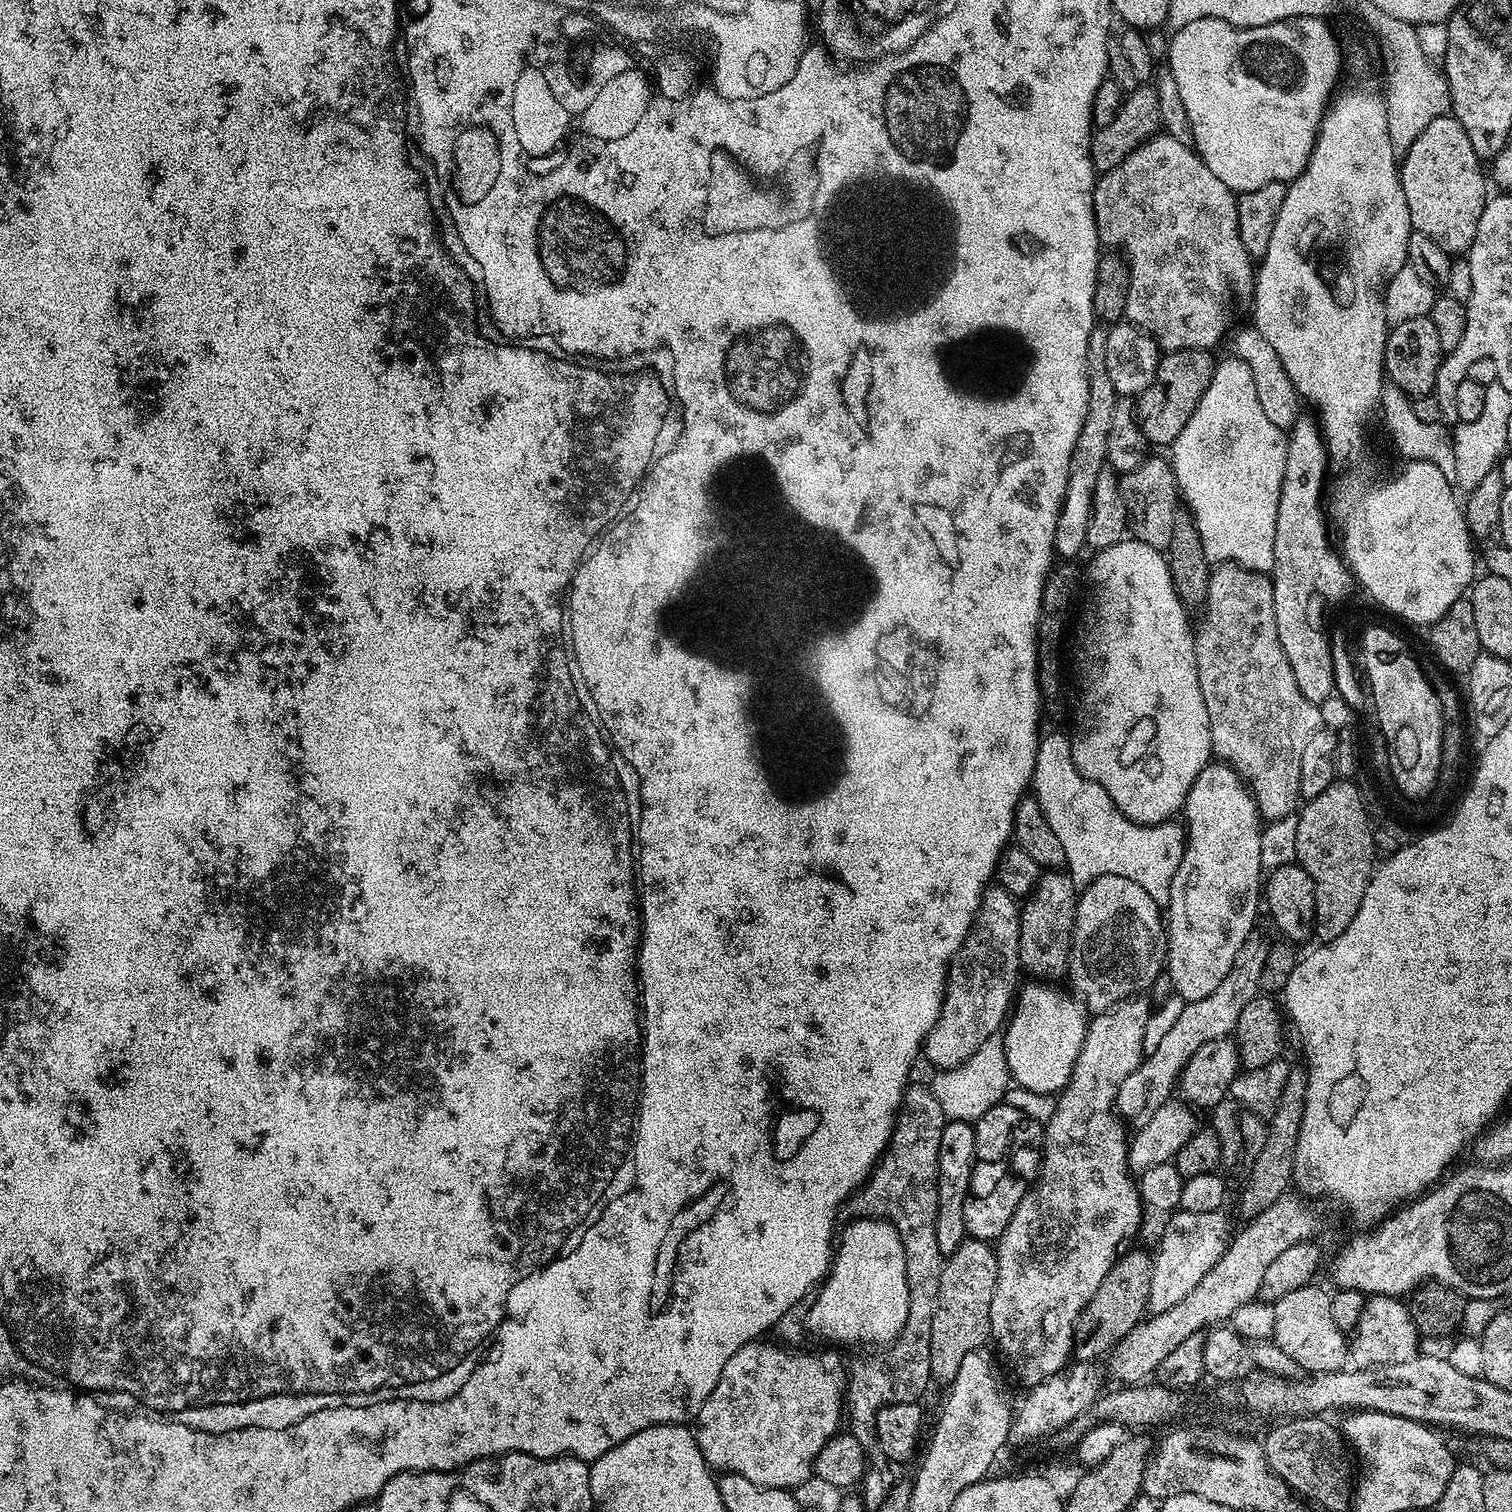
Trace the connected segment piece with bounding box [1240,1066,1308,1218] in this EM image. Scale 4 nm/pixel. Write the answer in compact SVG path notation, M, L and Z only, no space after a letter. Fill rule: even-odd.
M1289 1067L1278 1110L1274 1110L1274 1114L1266 1120L1266 1142L1258 1153L1252 1173L1243 1181L1241 1187L1244 1189L1240 1192L1240 1212L1244 1218L1258 1215L1262 1210L1266 1210L1266 1206L1274 1206L1274 1202L1278 1202L1278 1198L1282 1198L1289 1191L1294 1170L1294 1150L1298 1146L1298 1130L1302 1126L1302 1110L1306 1102L1307 1081L1308 1073L1303 1067Z

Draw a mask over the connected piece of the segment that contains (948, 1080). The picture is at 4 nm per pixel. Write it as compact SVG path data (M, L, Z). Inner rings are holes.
M993 1038L980 1047L968 1062L957 1067L943 1069L930 1081L932 1093L937 1098L947 1121L966 1121L973 1123L986 1112L1005 1099L1008 1084L1011 1083L1009 1066L1005 1060L1003 1045Z

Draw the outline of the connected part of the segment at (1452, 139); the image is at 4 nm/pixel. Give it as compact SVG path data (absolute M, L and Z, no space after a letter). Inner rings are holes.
M1449 114L1434 118L1418 138L1414 138L1414 146L1403 153L1402 163L1399 165L1402 194L1406 194L1406 207L1410 209L1410 222L1413 229L1426 238L1438 242L1442 250L1449 254L1464 254L1474 242L1474 233L1478 231L1478 218L1482 218L1484 203L1490 199L1490 191L1484 185L1486 172L1482 169L1482 162L1478 154L1474 154L1474 146L1470 146L1470 138L1466 130L1462 130L1462 122Z

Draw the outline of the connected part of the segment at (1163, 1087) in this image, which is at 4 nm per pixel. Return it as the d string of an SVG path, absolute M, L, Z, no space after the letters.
M1259 934L1248 936L1242 950L1238 950L1238 958L1234 958L1234 966L1230 966L1230 974L1226 974L1218 990L1214 990L1214 994L1206 998L1187 1001L1182 1014L1175 1020L1171 1031L1163 1037L1158 1048L1147 1053L1134 1070L1134 1074L1130 1074L1126 1082L1122 1082L1116 1095L1115 1111L1122 1114L1129 1125L1139 1126L1150 1122L1150 1118L1154 1118L1154 1110L1173 1099L1178 1088L1180 1071L1184 1069L1186 1062L1190 1062L1190 1058L1194 1058L1194 1053L1199 1048L1206 1046L1206 1042L1233 1035L1238 1014L1242 1014L1242 1010L1246 1010L1249 1002L1260 992L1262 966L1266 962L1269 943L1269 937Z

